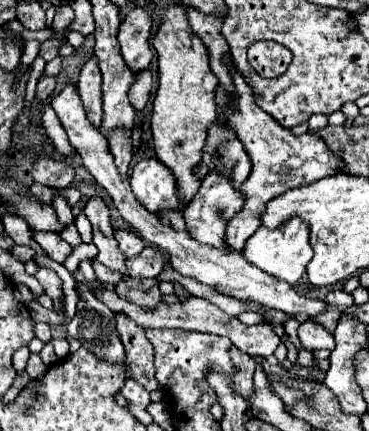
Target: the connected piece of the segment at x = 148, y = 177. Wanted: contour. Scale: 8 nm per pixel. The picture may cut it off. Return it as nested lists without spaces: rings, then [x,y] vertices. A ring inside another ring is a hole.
[[[158,158],[140,160],[132,168],[130,186],[132,186],[136,200],[148,212],[176,210],[178,208],[172,172]]]

